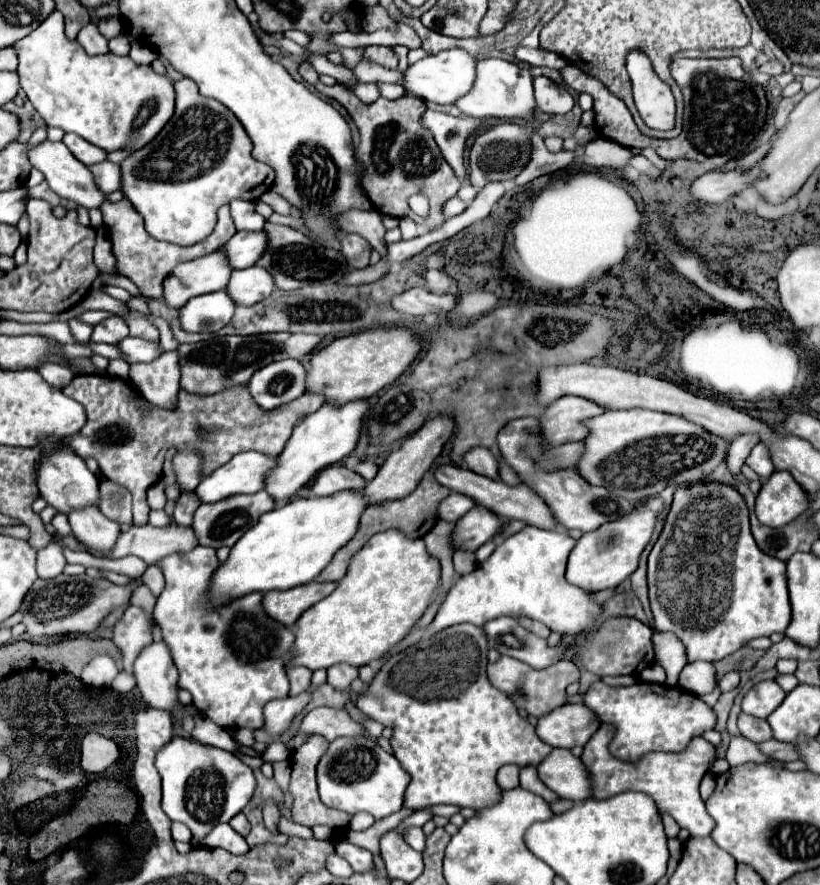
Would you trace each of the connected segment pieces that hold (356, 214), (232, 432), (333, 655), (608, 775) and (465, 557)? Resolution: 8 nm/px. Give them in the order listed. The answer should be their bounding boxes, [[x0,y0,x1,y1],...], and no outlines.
[[337,209,385,255],[63,375,325,525],[291,529,439,671],[581,723,715,837],[453,549,475,575]]

